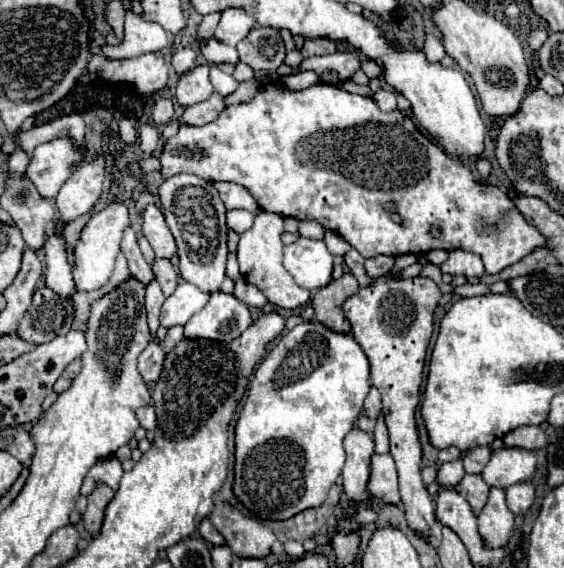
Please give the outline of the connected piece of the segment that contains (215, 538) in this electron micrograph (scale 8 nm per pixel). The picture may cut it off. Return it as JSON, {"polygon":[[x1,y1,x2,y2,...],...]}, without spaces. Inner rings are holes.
{"polygon":[[205,518,203,522,201,522,201,526,199,526,199,534,201,534,201,538,205,538,207,542,211,542,211,544,225,544,225,538,213,528,213,524]]}

